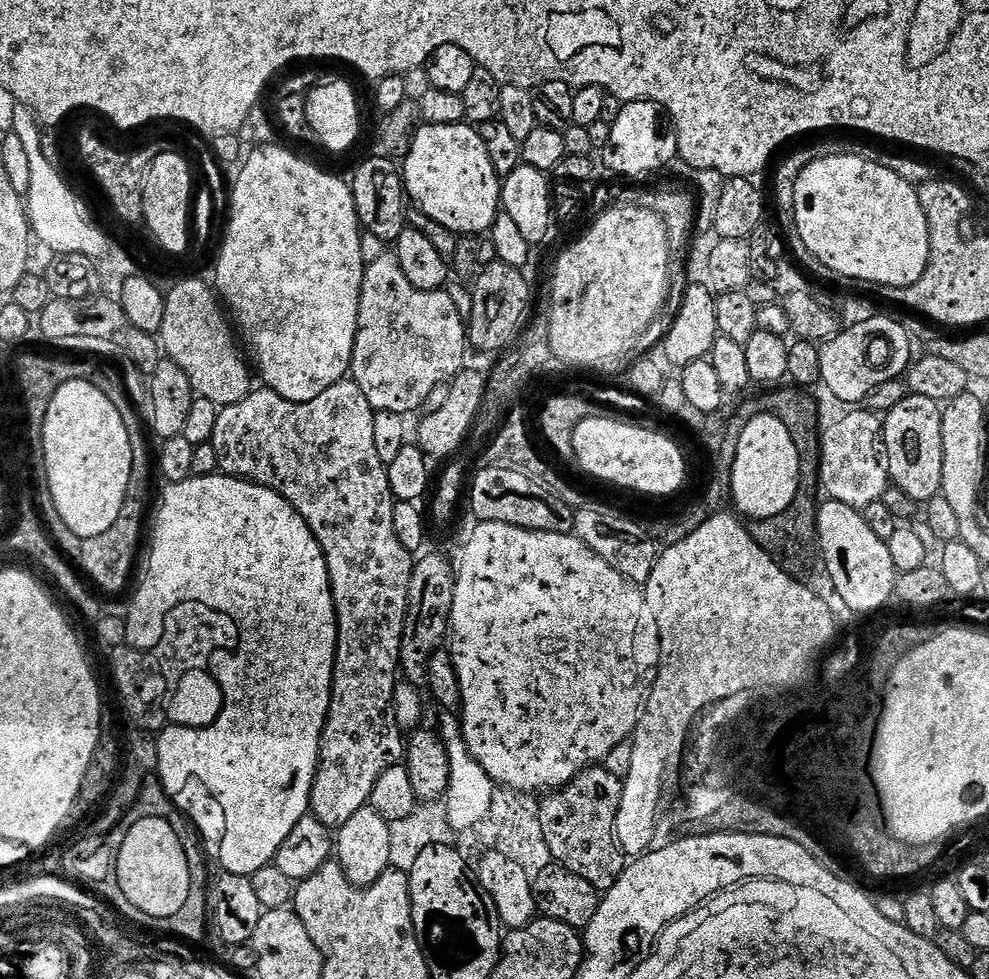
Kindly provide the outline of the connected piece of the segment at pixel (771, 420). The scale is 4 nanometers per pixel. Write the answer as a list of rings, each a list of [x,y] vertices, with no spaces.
[[[761,411],[758,416],[751,418],[750,424],[742,430],[730,477],[730,499],[738,502],[744,512],[760,512],[760,516],[777,512],[784,508],[784,504],[797,499],[799,492],[796,491],[802,487],[799,468],[800,455],[790,438],[790,430],[786,430],[782,421],[771,412]]]

